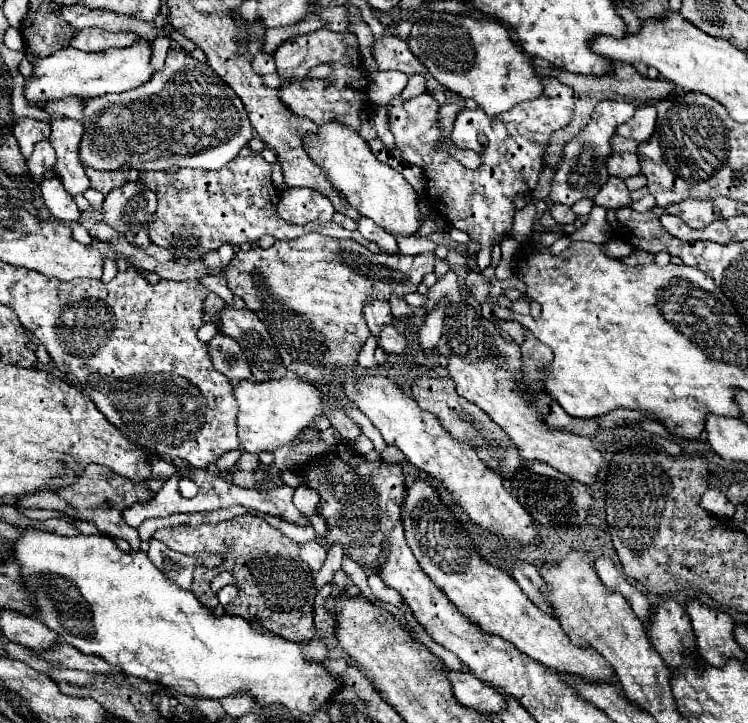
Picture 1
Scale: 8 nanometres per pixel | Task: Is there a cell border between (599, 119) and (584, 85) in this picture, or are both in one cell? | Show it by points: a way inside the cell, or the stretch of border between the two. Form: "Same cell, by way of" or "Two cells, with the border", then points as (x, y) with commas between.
Two cells, with the border (556, 169), (561, 162), (563, 147), (586, 126), (590, 114), (594, 111), (598, 102), (602, 100), (629, 102), (637, 107)

